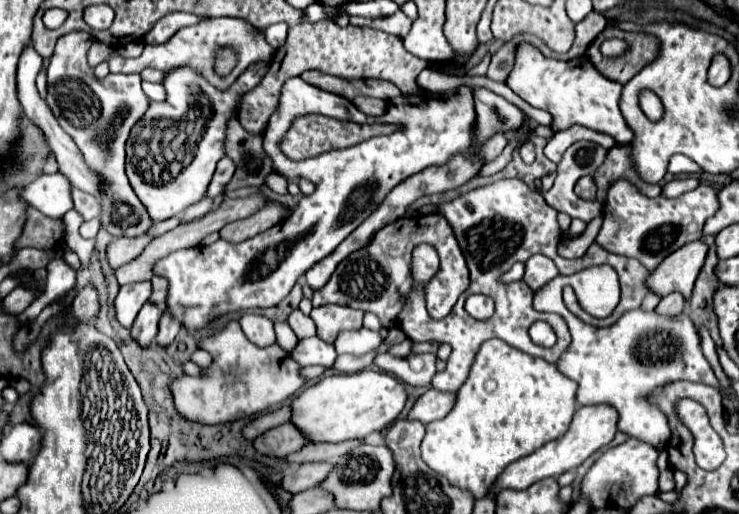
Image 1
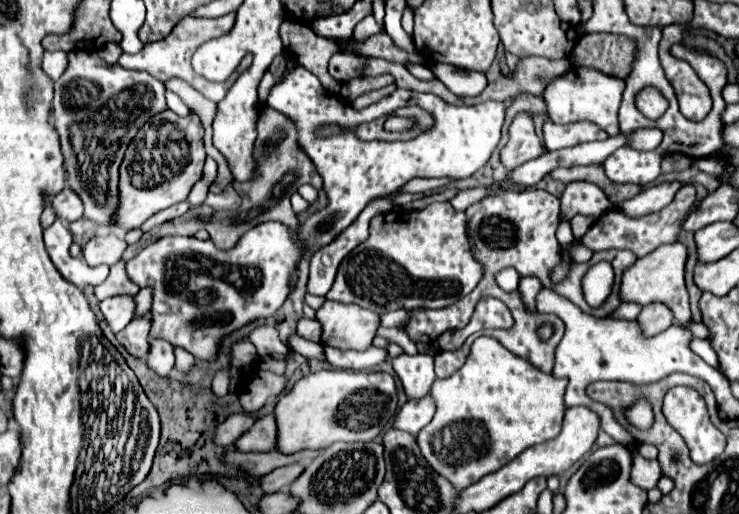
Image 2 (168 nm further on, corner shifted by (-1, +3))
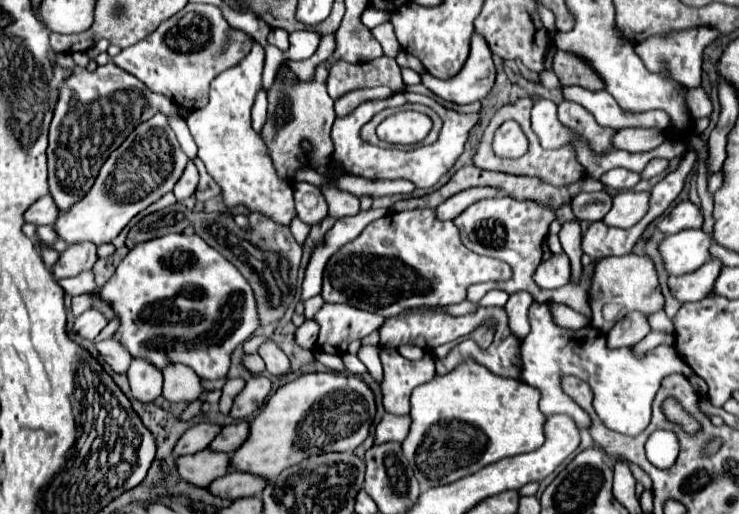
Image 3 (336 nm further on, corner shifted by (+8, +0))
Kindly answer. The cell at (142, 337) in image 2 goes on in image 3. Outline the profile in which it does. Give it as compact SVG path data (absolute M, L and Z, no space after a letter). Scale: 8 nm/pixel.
M113 338L99 342L99 344L97 344L97 350L99 350L101 358L103 358L103 360L111 366L111 370L117 372L117 374L123 374L123 372L129 368L129 364L131 364L129 352L123 350L123 346L121 346L117 340L113 340Z

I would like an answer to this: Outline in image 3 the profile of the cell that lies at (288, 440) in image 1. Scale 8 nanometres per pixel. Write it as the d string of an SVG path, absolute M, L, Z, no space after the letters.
M247 422L223 426L221 432L217 434L217 438L213 438L213 442L209 444L209 448L215 450L215 452L231 454L231 452L235 452L235 450L245 442L247 430L249 430L249 424L247 424Z

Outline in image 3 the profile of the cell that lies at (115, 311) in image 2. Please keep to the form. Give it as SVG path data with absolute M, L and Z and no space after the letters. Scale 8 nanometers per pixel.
M87 310L83 312L79 318L75 318L75 324L73 324L73 330L77 336L81 338L87 338L87 340L93 340L103 328L107 326L107 320L101 312L97 310Z

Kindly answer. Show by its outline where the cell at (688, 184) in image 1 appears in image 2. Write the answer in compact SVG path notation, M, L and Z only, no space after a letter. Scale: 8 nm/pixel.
M670 181L670 183L660 183L654 187L648 187L640 195L636 195L628 201L622 201L618 207L628 215L638 215L638 217L656 213L674 199L676 189L680 189L682 185L684 183L680 183L680 181Z

